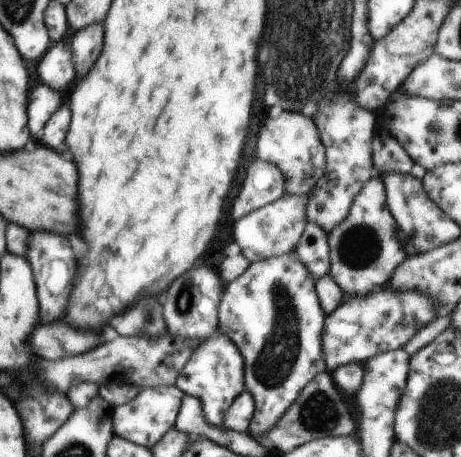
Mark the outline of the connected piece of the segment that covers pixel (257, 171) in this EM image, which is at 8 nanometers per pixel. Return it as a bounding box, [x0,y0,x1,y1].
[232,160,286,218]

